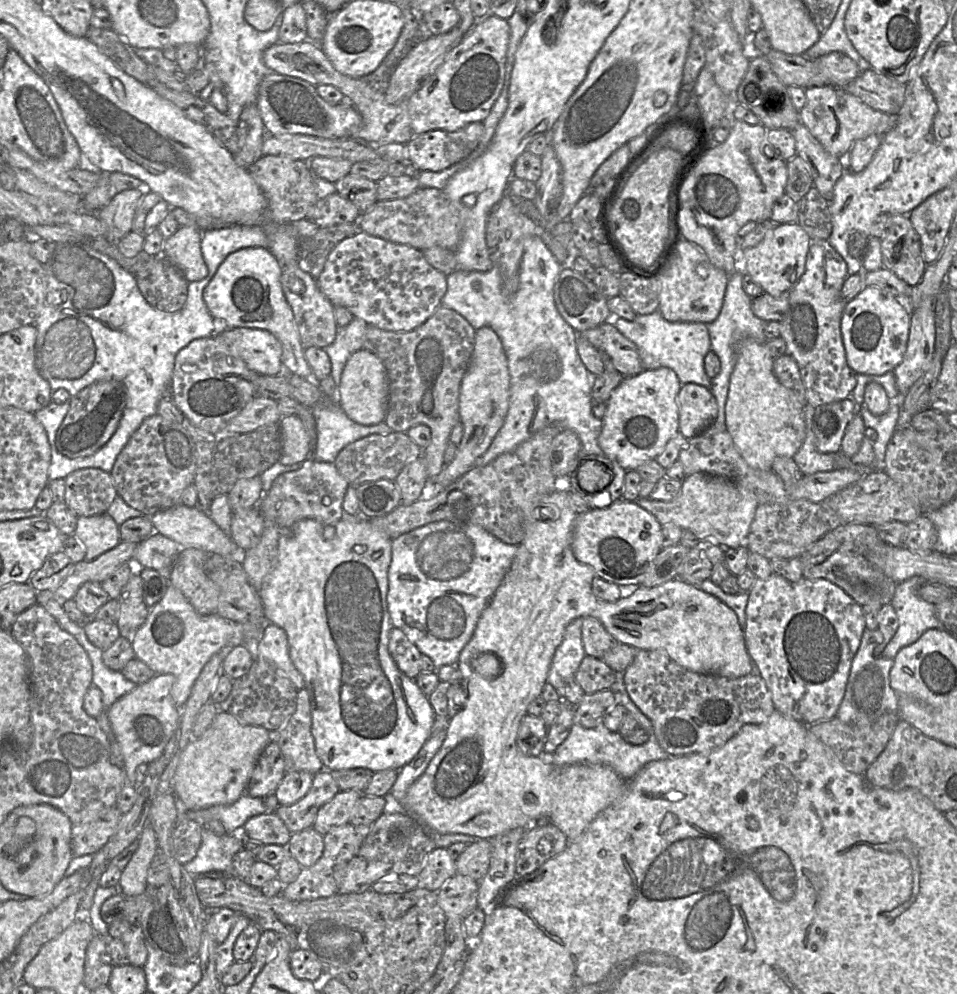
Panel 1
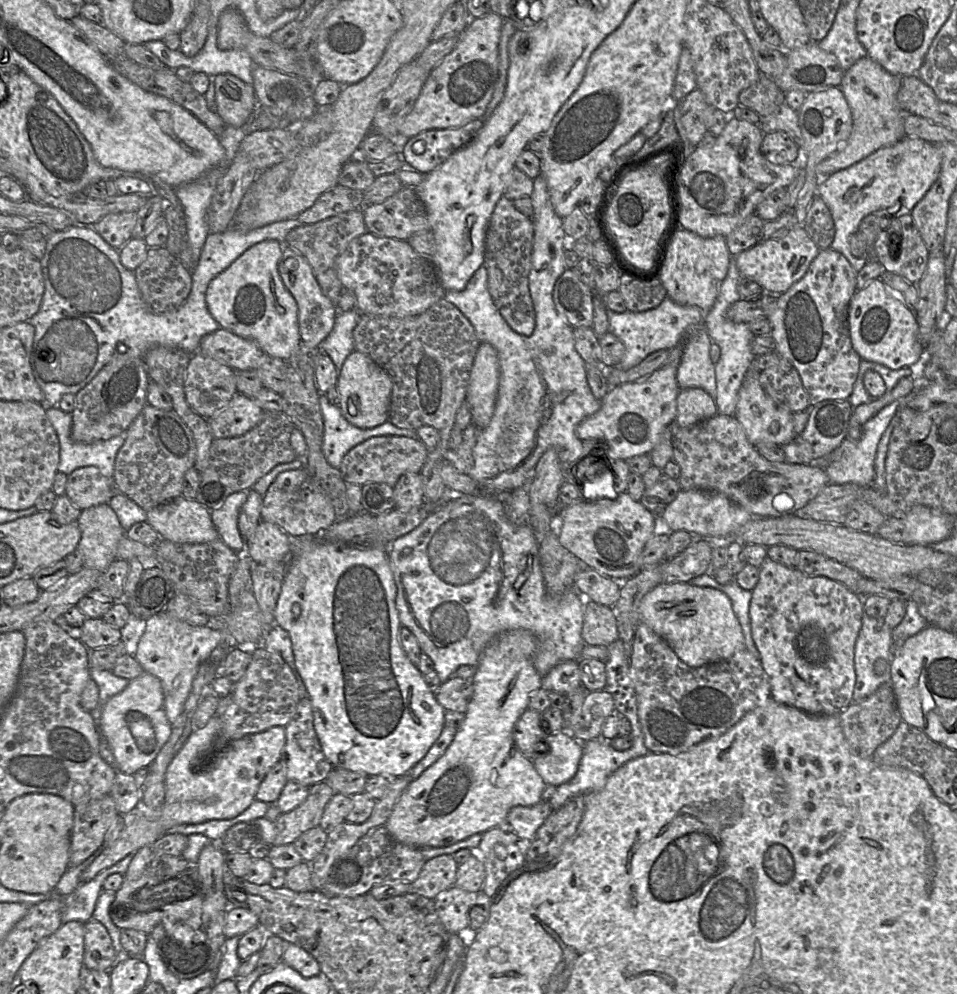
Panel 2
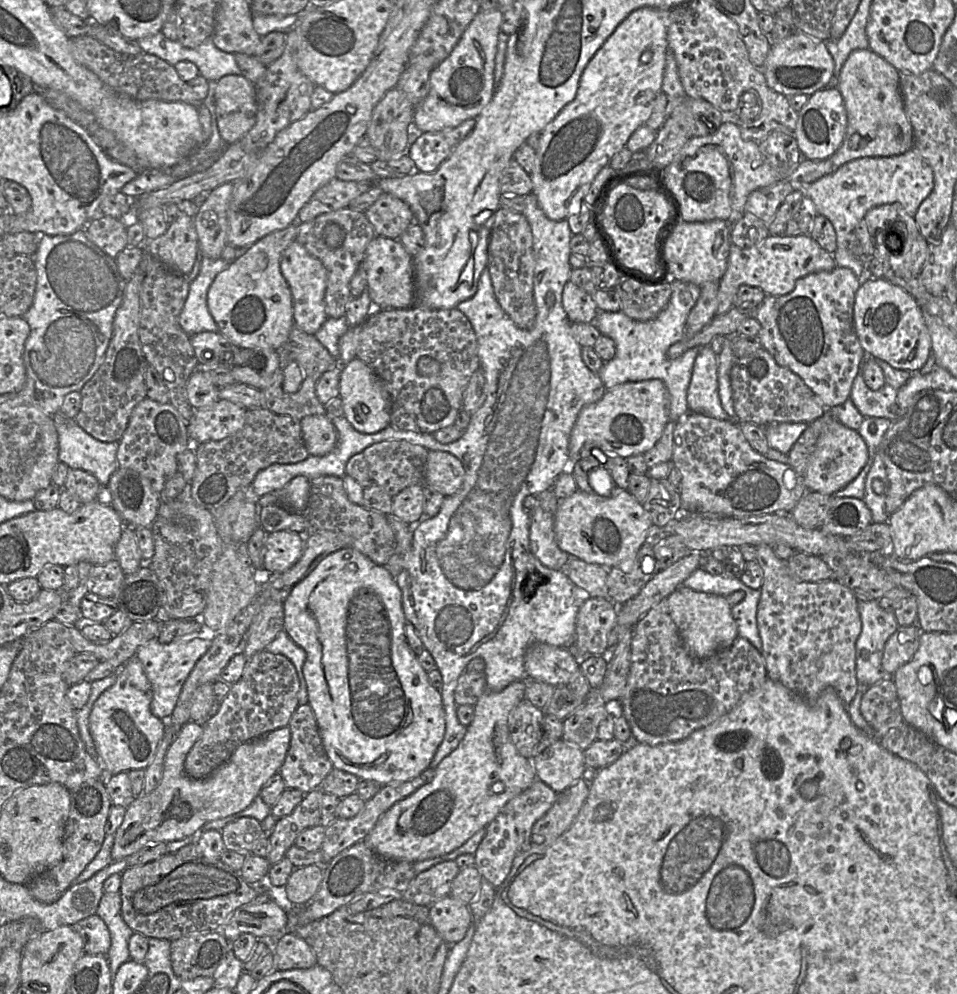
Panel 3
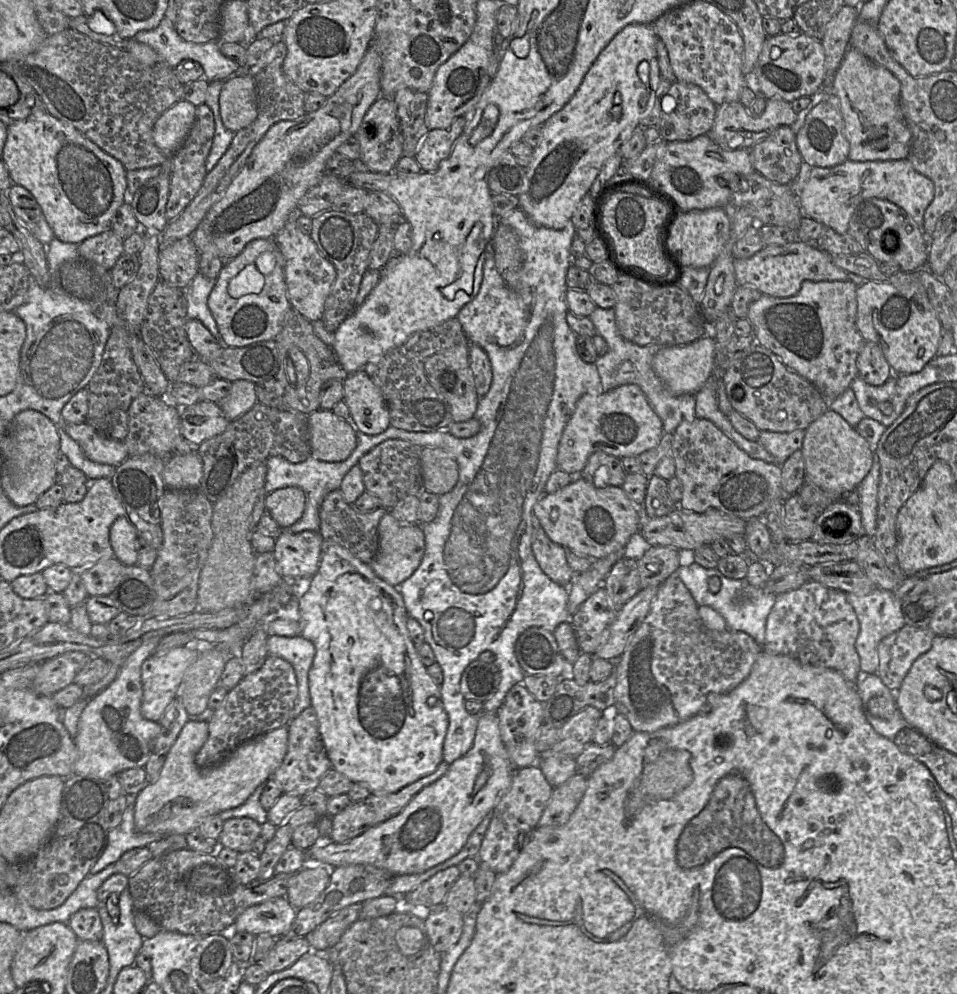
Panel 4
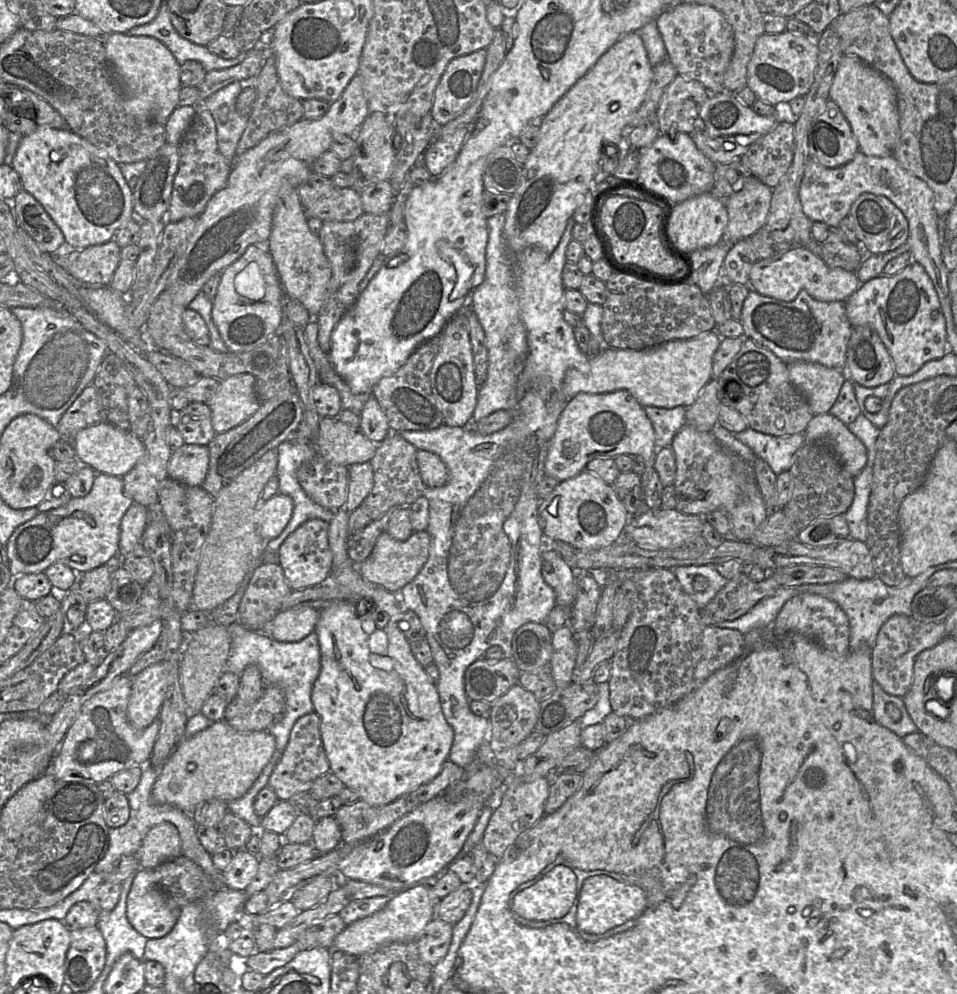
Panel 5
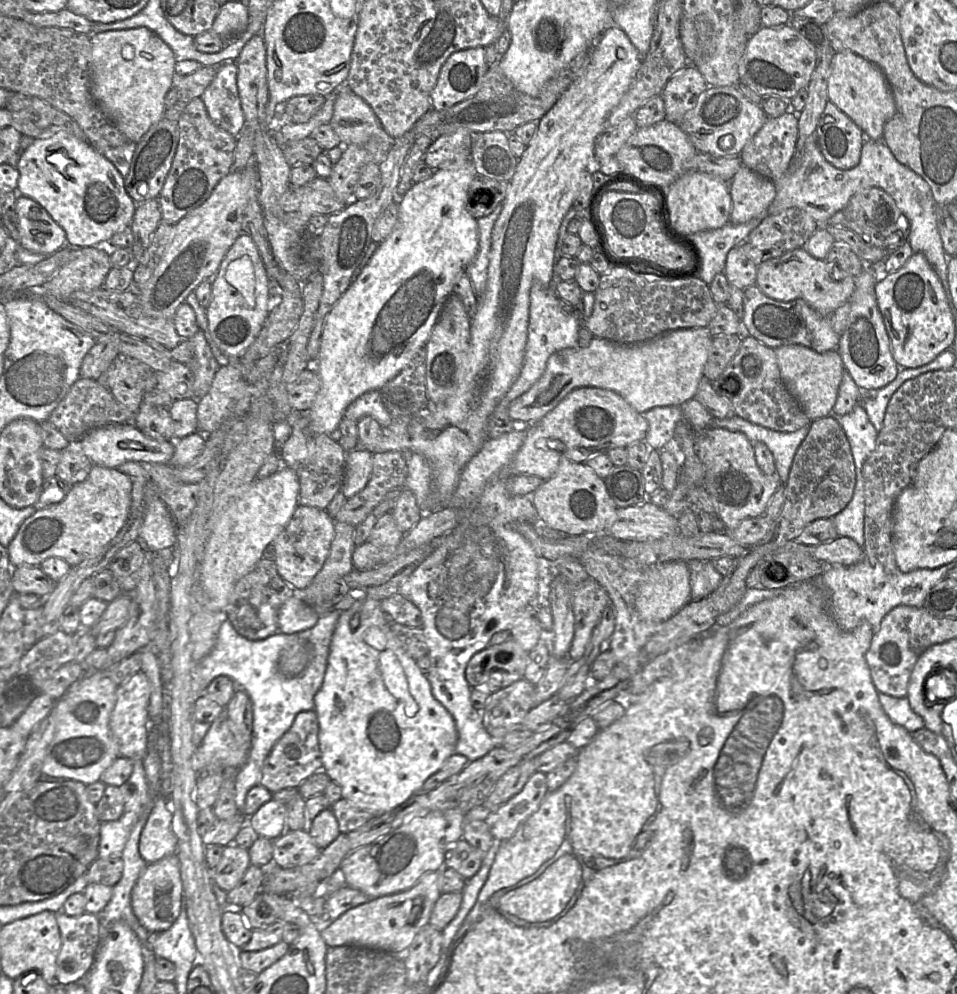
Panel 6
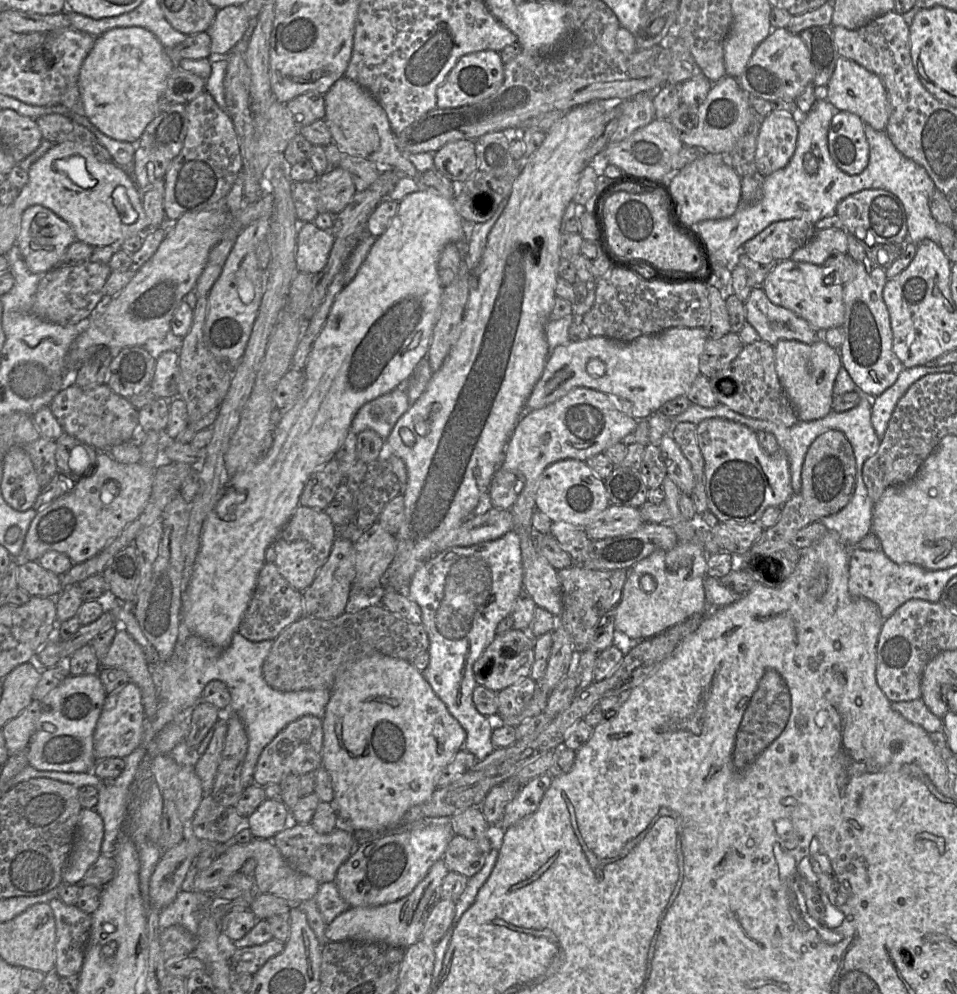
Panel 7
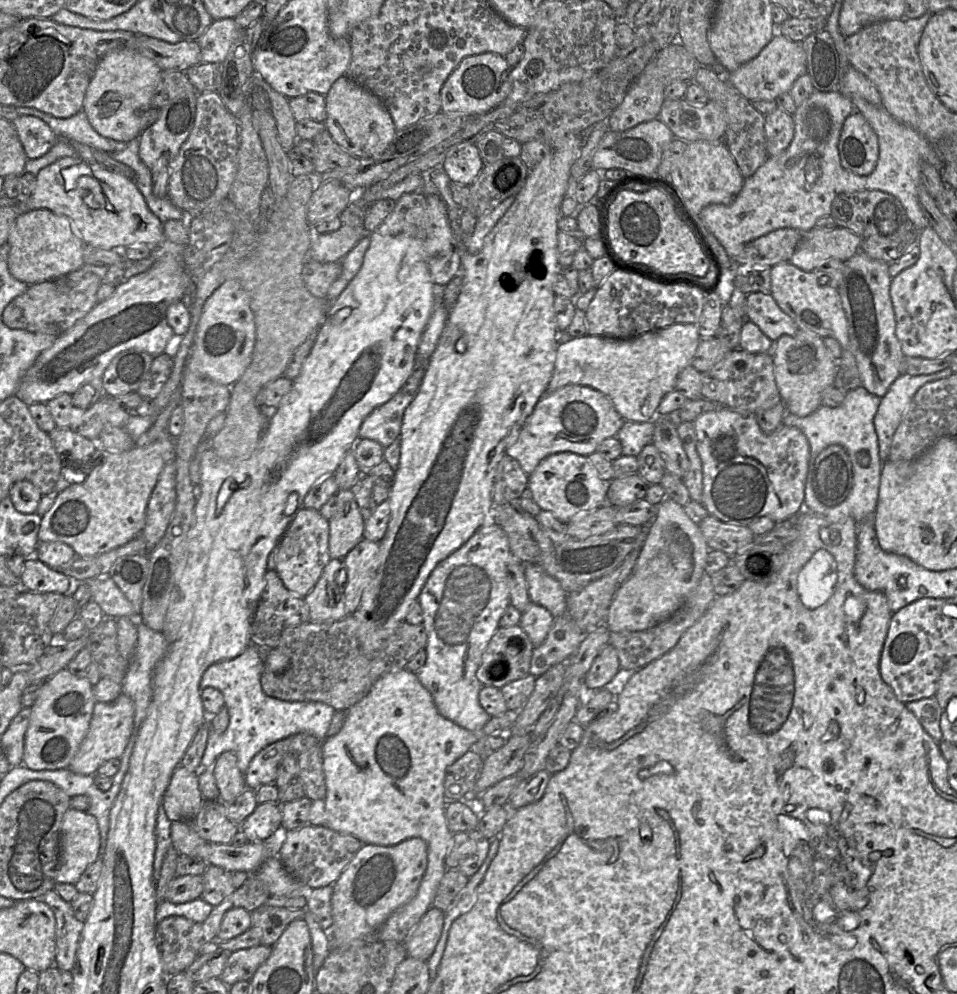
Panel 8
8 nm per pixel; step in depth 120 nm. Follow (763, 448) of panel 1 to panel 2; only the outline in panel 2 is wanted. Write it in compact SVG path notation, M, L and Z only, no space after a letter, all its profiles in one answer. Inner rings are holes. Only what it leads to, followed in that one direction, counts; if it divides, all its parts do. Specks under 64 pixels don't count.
M748 369L739 393L734 417L742 425L748 440L752 445L760 442L787 445L797 438L794 430L794 413L784 406L777 404L762 388L756 378L756 372Z

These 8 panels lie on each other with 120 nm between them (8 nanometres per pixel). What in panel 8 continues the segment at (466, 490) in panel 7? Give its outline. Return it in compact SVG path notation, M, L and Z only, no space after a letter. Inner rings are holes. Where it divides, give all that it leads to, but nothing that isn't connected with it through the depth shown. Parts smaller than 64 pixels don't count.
M567 135L563 147L551 149L550 155L546 156L536 167L529 169L522 189L516 195L513 204L484 238L480 251L476 254L470 254L466 249L462 249L463 283L461 291L456 303L449 311L438 345L426 365L421 386L414 395L412 403L404 412L399 436L401 442L400 462L396 470L394 484L387 499L391 510L388 528L383 539L379 542L380 550L376 574L365 589L358 609L353 613L358 622L356 638L365 655L372 655L375 651L380 650L387 639L394 634L395 630L406 621L406 616L411 606L418 601L422 588L435 567L467 542L488 521L488 517L492 513L492 487L498 463L503 455L506 454L506 449L516 441L521 428L533 412L537 402L547 393L547 387L555 368L558 347L556 342L558 329L554 313L556 295L553 285L556 275L561 272L562 268L557 257L557 234L559 232L557 223L562 216L561 204L567 193L571 167L579 157L582 145L582 135Z

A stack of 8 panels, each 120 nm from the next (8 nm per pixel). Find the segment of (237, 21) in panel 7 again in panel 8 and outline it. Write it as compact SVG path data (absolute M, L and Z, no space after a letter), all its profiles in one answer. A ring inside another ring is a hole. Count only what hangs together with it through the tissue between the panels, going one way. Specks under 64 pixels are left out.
M232 18L215 20L200 36L197 43L204 63L222 64L230 48L243 30Z

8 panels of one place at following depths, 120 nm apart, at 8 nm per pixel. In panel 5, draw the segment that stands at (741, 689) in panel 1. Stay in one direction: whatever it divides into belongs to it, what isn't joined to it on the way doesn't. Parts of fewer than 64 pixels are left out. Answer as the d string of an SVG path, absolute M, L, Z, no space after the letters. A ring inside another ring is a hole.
M636 569L628 578L636 584L638 594L634 608L619 632L616 651L611 659L608 690L612 711L629 721L635 721L678 703L702 686L714 672L730 664L743 651L744 635L734 629L706 625L701 611L683 591L673 570Z

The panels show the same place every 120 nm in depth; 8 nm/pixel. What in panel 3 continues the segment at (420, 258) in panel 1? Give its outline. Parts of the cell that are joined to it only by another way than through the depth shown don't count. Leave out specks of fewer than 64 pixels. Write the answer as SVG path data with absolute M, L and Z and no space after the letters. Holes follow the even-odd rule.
M376 235L368 244L361 265L367 274L367 288L375 309L409 308L417 303L413 257L399 239Z

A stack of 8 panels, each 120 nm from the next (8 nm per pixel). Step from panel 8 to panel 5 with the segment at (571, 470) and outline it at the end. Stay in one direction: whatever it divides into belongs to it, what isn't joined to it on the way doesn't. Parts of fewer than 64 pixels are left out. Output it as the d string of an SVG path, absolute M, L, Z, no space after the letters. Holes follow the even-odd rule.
M586 470L559 482L545 499L541 499L538 513L544 536L567 542L575 549L597 550L612 545L629 521L613 487Z

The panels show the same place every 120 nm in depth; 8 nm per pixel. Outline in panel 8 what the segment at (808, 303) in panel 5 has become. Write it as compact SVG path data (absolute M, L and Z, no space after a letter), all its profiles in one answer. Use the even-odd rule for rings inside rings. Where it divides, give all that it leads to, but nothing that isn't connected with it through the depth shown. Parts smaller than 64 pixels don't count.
M770 293L747 294L746 318L773 342L782 335L794 336L800 329L793 319L780 309Z

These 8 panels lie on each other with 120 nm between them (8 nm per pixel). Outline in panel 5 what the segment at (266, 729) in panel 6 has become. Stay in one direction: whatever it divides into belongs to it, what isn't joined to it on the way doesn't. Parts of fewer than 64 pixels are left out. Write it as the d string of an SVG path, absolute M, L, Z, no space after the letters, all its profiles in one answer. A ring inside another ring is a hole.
M237 622L231 624L228 629L232 643L224 672L232 672L240 676L248 665L254 664L261 672L264 687L265 685L276 685L281 687L285 694L285 710L282 717L267 729L275 738L276 743L272 758L248 792L243 797L227 804L227 811L243 819L251 828L260 831L262 818L254 810L255 798L264 787L268 786L270 775L281 758L296 721L302 716L314 712L311 692L320 672L320 648L315 632L308 634L300 642L291 643L279 642L263 632L251 631Z

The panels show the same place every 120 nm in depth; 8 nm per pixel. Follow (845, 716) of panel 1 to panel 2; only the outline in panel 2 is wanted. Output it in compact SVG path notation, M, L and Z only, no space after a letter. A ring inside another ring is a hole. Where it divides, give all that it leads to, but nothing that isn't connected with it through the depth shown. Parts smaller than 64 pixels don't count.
M863 613L855 643L853 702L868 697L882 684L891 683L892 631L884 618L876 619Z

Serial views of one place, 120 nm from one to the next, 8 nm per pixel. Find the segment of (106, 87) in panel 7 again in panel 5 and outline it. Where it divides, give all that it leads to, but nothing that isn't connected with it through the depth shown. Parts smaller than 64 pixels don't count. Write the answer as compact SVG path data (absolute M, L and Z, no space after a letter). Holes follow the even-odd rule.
M111 33L105 46L106 57L121 90L124 110L140 122L165 125L172 111L178 106L182 87L177 62L169 49L151 36L129 36Z

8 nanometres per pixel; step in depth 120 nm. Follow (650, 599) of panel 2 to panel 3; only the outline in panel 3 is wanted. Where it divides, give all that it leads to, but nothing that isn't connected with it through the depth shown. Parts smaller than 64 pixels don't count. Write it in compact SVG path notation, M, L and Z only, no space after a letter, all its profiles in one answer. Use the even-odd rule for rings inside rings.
M680 586L666 598L669 614L677 626L683 645L690 657L705 659L733 644L739 636L731 608L743 597L744 592L742 591L724 597Z

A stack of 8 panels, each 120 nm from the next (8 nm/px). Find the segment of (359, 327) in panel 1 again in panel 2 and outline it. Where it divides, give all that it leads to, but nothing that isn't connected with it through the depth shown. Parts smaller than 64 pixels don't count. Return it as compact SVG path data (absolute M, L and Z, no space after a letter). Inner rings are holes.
M354 309L346 312L338 311L332 331L319 345L319 348L335 364L337 382L345 359L355 350L353 332L360 319L360 314Z

